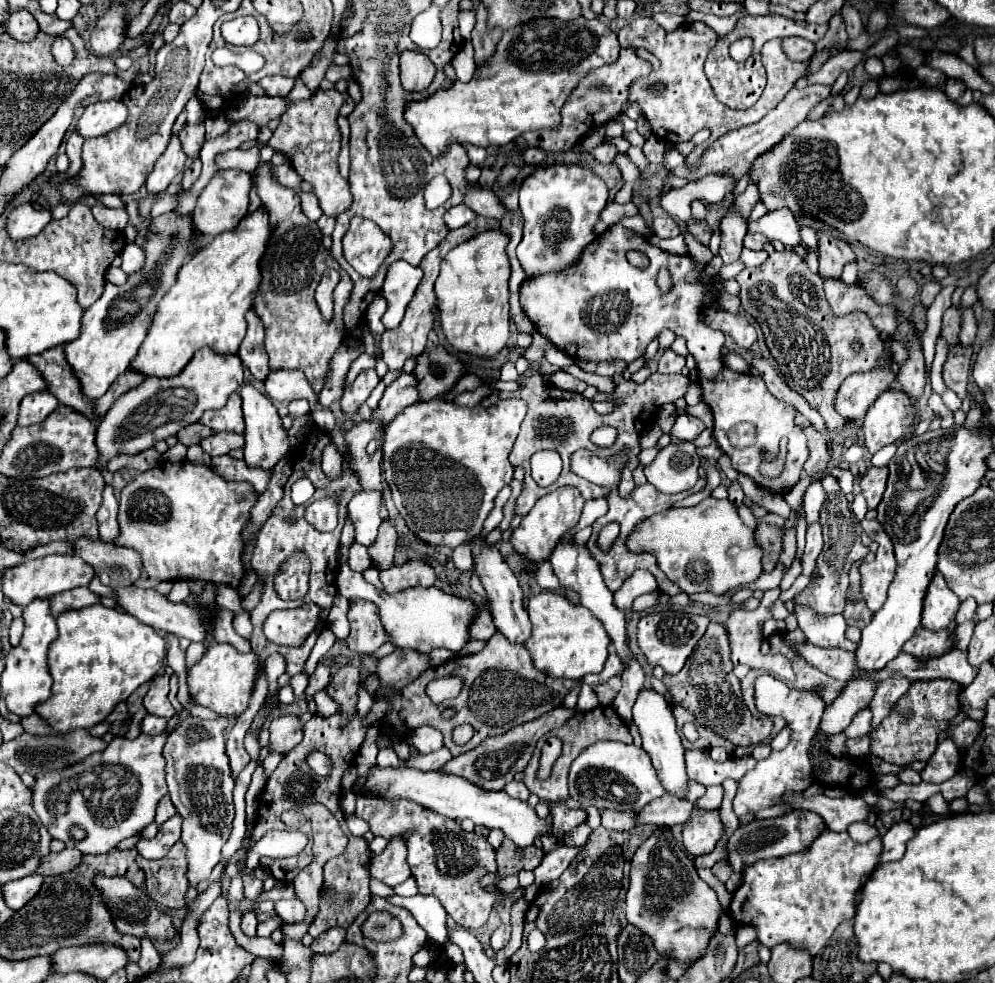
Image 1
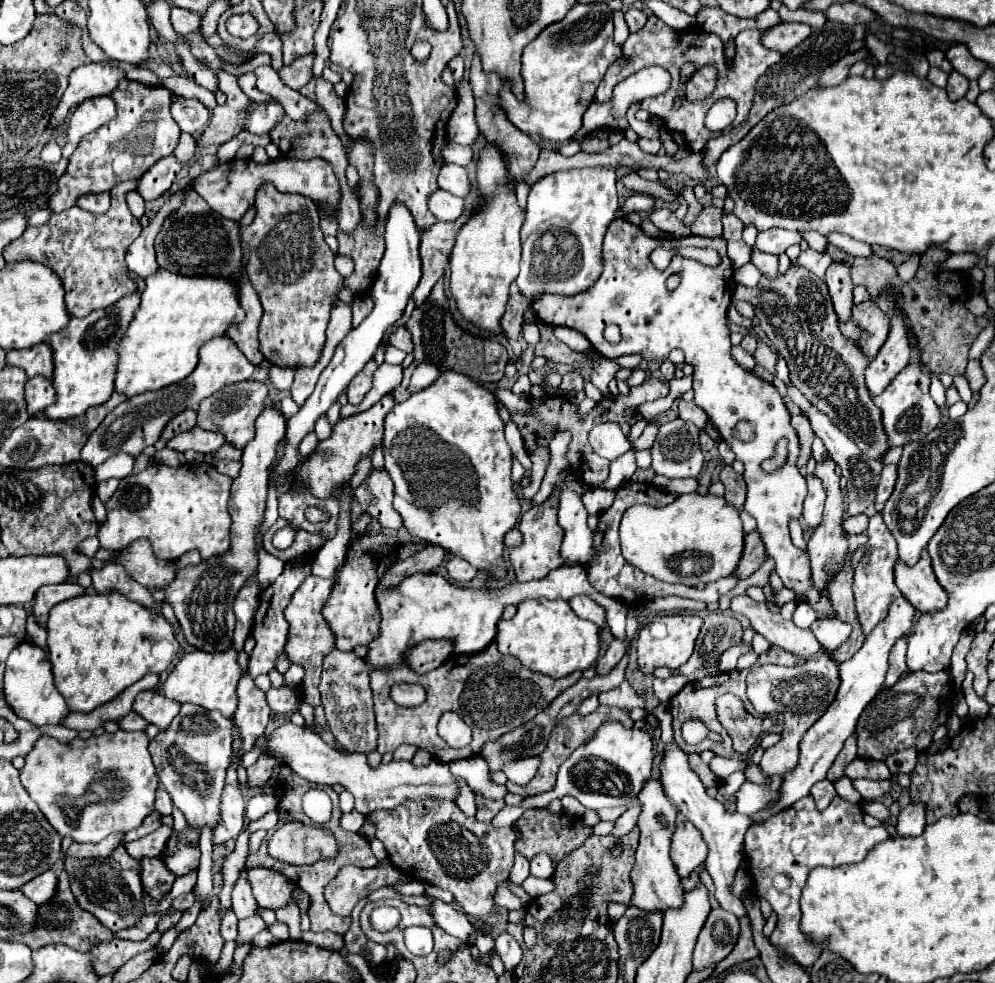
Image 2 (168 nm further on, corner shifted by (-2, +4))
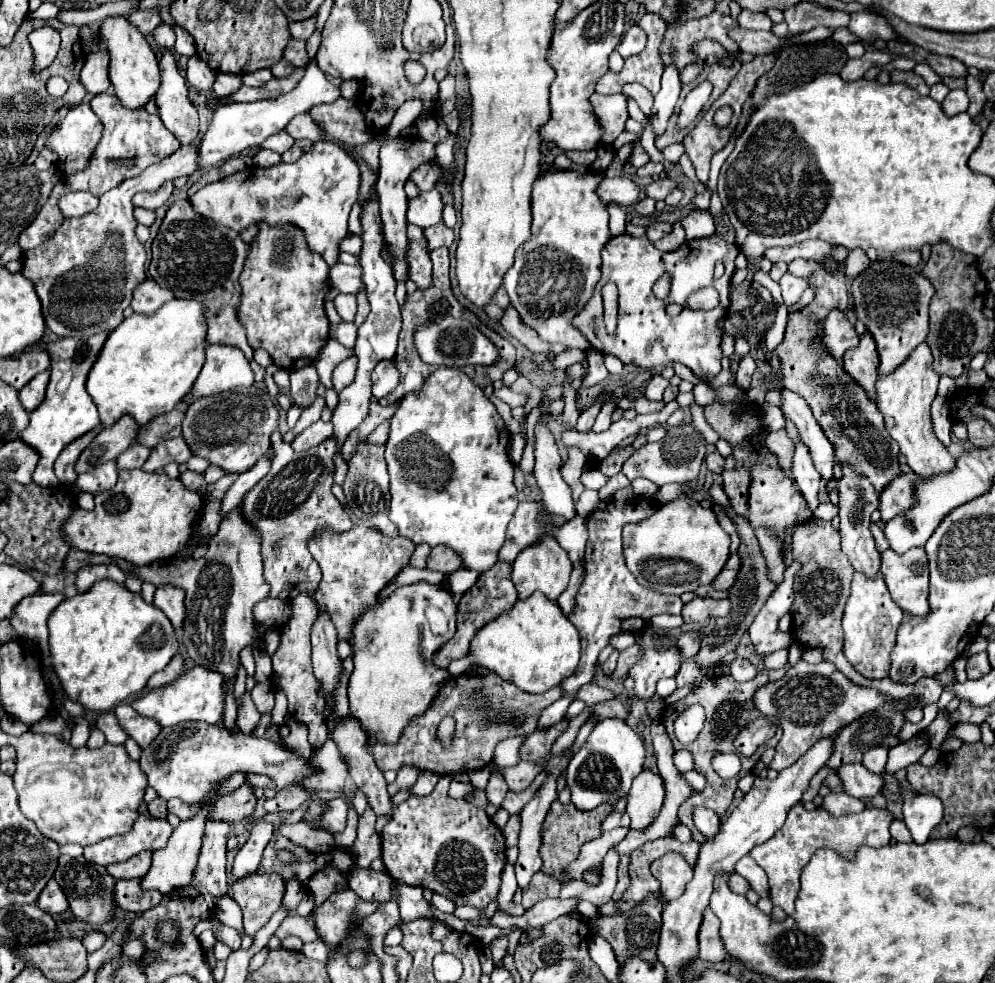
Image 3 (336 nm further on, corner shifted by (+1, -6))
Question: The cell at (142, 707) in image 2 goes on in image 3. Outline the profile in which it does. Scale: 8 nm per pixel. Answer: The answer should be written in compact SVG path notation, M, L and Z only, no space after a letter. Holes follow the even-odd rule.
M124 702L124 704L118 704L118 706L114 708L114 716L116 716L120 728L122 728L132 740L136 740L136 744L138 744L140 748L146 748L146 746L158 736L158 732L160 732L160 726L158 726L154 720L148 720L148 718L136 714L136 712L130 708L130 704L126 704L126 702Z

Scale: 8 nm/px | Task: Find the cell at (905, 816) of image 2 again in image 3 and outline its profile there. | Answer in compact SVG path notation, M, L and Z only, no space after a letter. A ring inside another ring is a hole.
M882 774L884 786L892 786L894 794L900 794L904 800L904 824L908 826L916 844L924 844L930 832L942 822L944 806L942 800L932 794L918 794L914 790L906 790L900 786L894 774Z

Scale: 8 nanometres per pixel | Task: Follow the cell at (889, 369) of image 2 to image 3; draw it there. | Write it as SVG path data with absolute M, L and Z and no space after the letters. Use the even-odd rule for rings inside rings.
M876 260L852 280L850 296L856 318L868 328L878 346L878 374L894 372L928 336L928 306L934 296L932 282L922 276L920 268L896 260Z

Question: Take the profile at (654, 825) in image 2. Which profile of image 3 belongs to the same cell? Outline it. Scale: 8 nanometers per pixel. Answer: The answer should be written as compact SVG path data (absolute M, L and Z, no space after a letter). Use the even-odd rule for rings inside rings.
M648 768L636 776L632 782L632 788L628 792L628 816L632 818L630 828L642 830L652 824L652 820L658 816L662 802L664 802L664 778Z

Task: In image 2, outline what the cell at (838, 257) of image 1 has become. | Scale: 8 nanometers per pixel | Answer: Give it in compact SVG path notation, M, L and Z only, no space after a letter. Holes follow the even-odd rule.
M833 260L827 268L825 282L829 286L829 294L833 298L835 312L839 320L847 320L853 308L853 282L849 276L849 262L847 260Z

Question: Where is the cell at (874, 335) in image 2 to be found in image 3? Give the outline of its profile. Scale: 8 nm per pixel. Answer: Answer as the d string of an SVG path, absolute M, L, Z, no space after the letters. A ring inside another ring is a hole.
M870 332L860 338L860 344L846 352L842 368L868 392L870 400L876 400L876 376L878 376L878 352Z

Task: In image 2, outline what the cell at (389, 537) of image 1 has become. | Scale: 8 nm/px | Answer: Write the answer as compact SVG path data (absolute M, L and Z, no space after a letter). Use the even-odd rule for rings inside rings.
M373 470L371 478L357 488L355 496L371 516L377 516L383 528L397 532L403 526L399 512L393 508L393 482L385 470Z

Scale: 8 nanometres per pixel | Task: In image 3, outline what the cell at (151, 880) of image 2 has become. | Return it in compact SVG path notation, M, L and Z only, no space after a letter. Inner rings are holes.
M116 880L116 906L128 912L136 912L142 914L150 908L154 908L160 902L162 894L156 890L148 890L144 892L140 888L140 880Z

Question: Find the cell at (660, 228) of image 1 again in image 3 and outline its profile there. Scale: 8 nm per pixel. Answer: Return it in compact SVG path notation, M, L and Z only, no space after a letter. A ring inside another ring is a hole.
M656 222L656 224L648 226L646 236L648 236L650 242L656 242L656 240L664 238L666 234L670 234L670 232L672 232L672 224L668 224L668 222Z

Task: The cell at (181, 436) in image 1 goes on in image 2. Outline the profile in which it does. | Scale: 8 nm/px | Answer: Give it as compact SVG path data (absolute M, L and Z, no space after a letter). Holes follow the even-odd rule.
M185 410L185 412L181 412L179 416L175 416L175 418L165 426L165 430L163 430L161 438L171 440L171 438L175 438L175 434L181 434L181 432L193 430L193 428L197 426L195 416L197 416L197 412L195 412L195 410Z

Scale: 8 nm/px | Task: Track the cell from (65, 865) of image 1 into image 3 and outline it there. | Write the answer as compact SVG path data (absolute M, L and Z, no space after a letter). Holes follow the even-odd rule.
M138 816L130 832L120 836L110 836L98 844L86 846L86 860L94 864L102 864L102 866L124 862L144 850L154 852L158 848L164 848L170 838L170 832L172 828L168 820Z

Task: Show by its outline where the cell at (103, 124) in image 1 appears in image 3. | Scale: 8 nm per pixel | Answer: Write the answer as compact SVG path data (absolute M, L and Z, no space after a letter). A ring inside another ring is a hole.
M80 102L58 126L54 126L44 146L58 154L58 170L64 176L72 176L90 164L100 136L102 126L98 116L88 102Z

